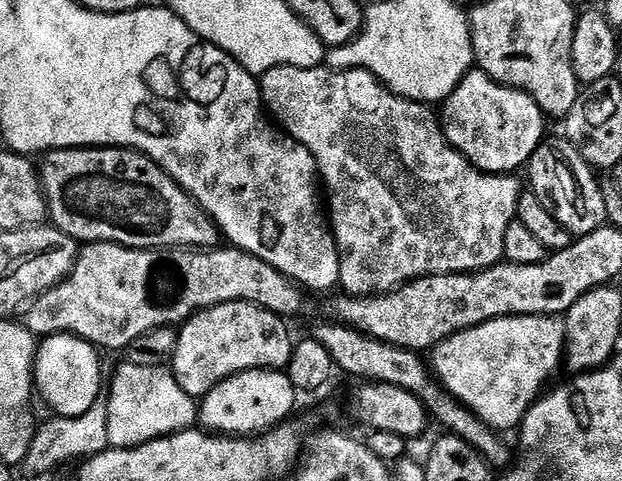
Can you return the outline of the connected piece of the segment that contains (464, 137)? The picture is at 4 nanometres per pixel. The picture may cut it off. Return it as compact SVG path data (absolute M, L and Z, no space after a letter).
M473 69L465 75L464 80L450 93L450 97L444 100L439 116L440 126L444 128L444 135L450 145L458 149L458 153L462 153L462 157L470 160L479 171L485 171L488 175L519 172L519 167L521 170L535 156L532 154L539 149L544 139L546 116L534 97L525 91L495 83L485 71L479 69Z

